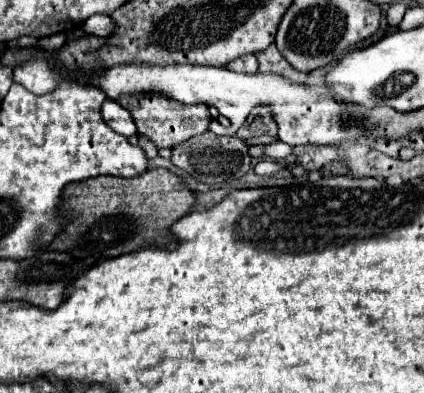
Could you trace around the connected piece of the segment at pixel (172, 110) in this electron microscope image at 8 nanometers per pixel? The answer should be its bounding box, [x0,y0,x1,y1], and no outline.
[118,94,210,148]

